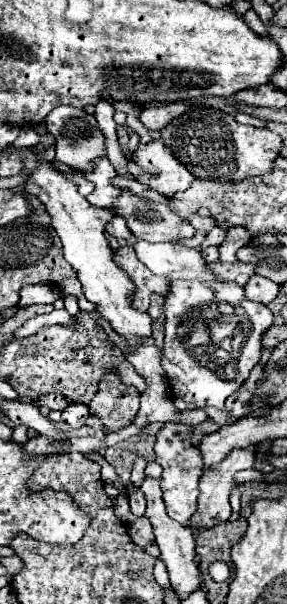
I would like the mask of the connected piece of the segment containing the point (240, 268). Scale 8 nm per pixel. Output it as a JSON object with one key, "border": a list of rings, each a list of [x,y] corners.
{"border":[[[216,262],[216,264],[208,264],[208,268],[220,280],[236,280],[240,286],[244,286],[248,278],[254,274],[254,264],[246,264],[246,262],[234,262],[234,264]]]}

